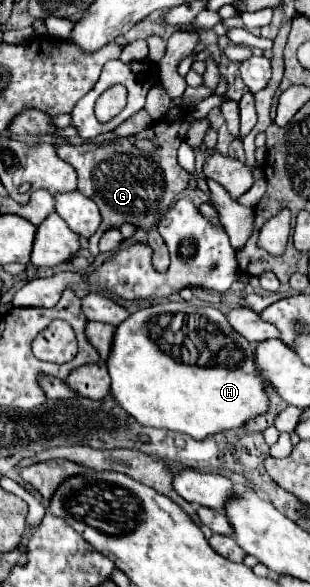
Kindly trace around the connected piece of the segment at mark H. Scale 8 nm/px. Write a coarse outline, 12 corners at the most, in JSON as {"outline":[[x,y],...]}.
{"outline":[[116,327],[110,395],[142,425],[194,439],[268,409],[254,345],[234,367],[178,363],[150,335]]}

